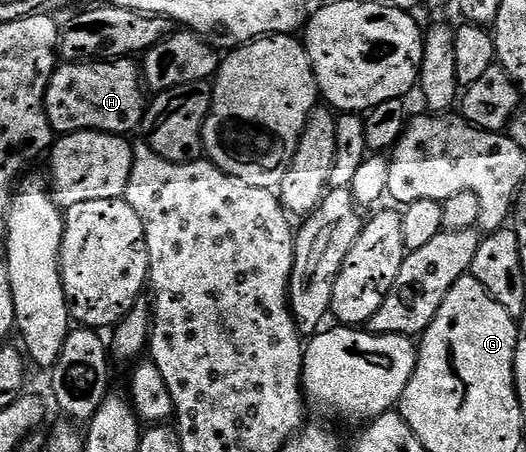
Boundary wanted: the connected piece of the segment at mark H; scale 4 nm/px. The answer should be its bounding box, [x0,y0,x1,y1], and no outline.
[45,58,147,136]

